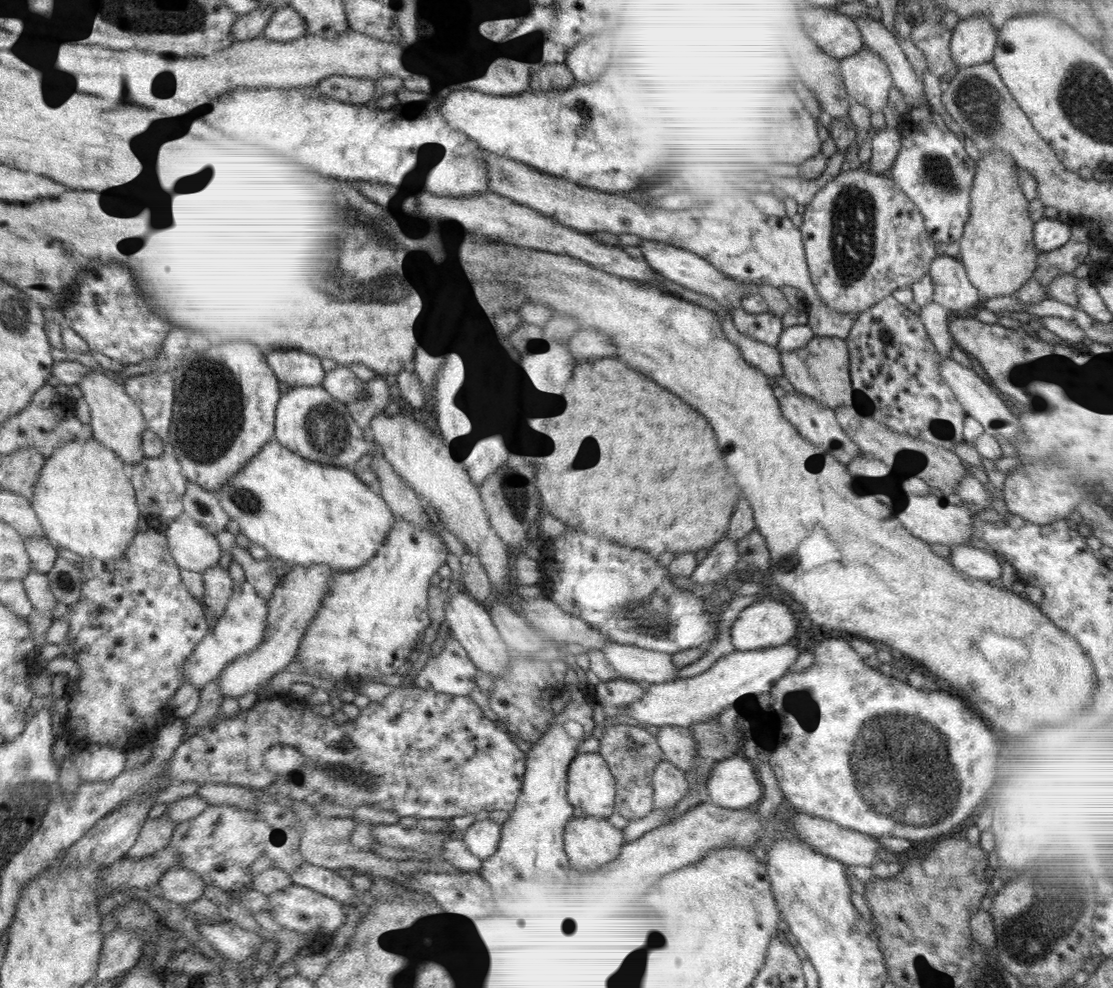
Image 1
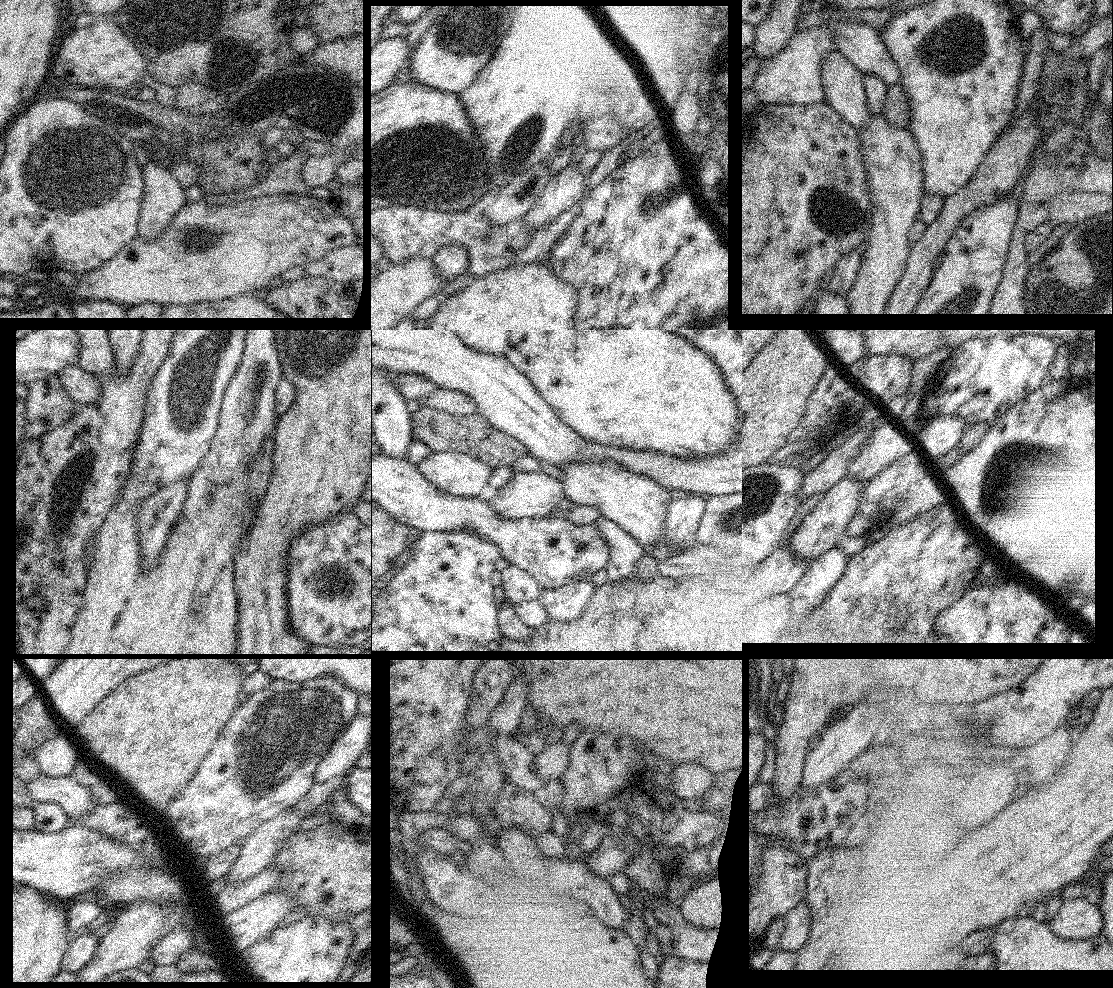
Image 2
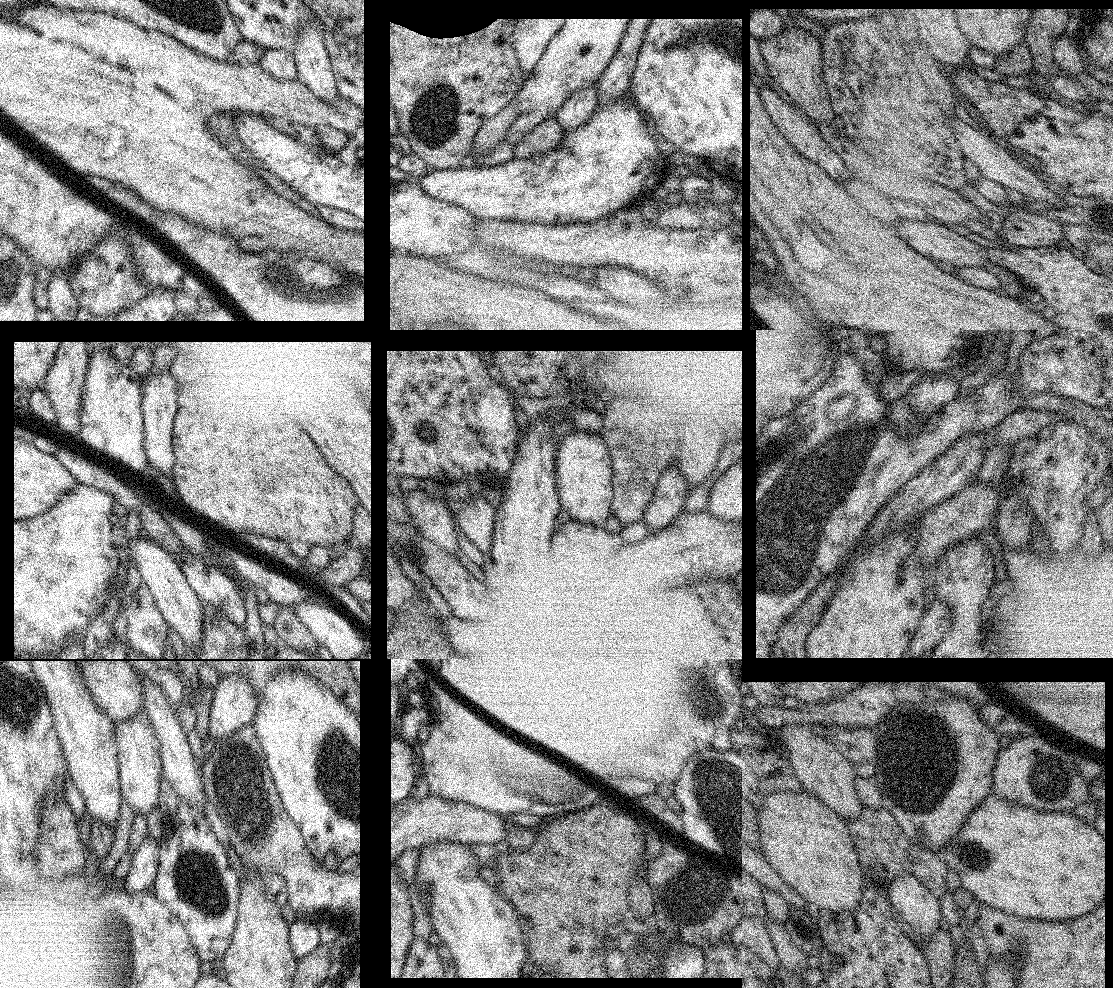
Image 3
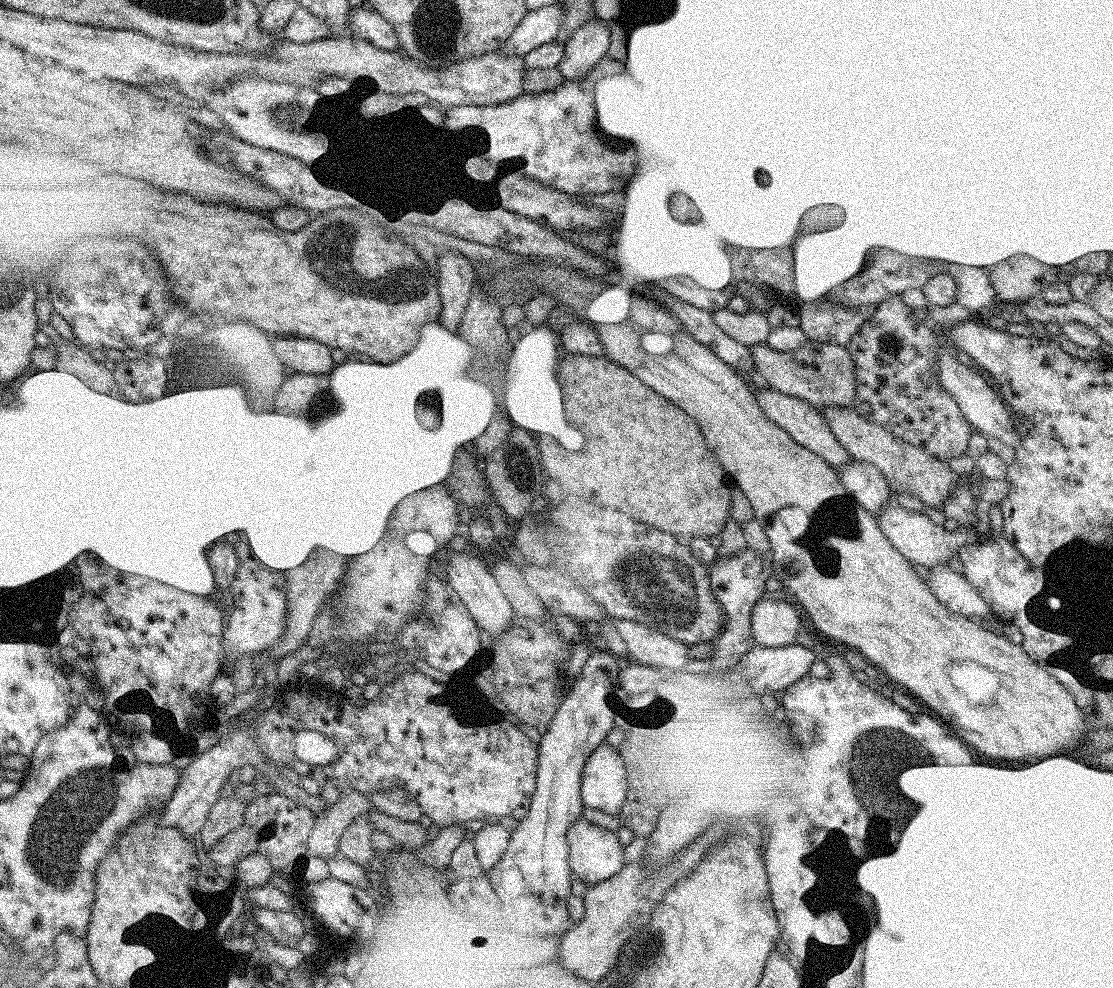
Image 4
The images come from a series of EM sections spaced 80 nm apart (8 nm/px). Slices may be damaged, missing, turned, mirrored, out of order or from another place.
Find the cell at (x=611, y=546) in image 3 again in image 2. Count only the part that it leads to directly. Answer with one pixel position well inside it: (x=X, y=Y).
(x=535, y=494)

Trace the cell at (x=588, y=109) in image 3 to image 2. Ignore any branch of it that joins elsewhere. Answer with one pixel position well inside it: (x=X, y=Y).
(x=864, y=48)

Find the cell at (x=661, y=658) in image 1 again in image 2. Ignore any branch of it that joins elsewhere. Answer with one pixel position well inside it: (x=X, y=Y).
(x=356, y=740)

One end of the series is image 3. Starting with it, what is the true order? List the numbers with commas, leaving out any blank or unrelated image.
3, 1, 4, 2

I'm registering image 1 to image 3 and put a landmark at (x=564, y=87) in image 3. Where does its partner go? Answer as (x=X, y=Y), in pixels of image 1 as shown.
(x=570, y=39)

